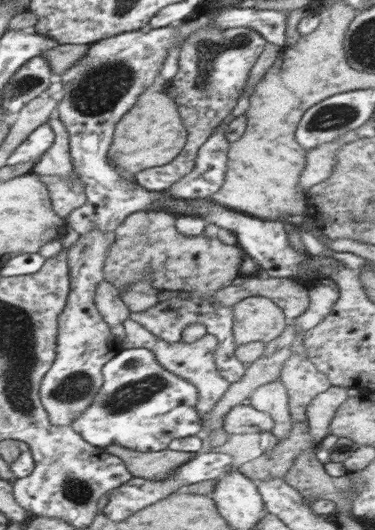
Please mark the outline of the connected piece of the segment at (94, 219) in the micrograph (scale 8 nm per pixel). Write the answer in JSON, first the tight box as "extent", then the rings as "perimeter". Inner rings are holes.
{"extent":[58,27,176,237],"perimeter":[[[176,27],[150,29],[148,33],[134,31],[108,37],[94,43],[88,57],[60,77],[60,81],[64,81],[64,91],[58,113],[72,135],[74,165],[82,173],[82,179],[88,183],[88,205],[84,205],[78,213],[70,215],[66,221],[68,229],[74,229],[80,237],[90,235],[108,223],[114,223],[116,231],[128,217],[132,217],[132,213],[146,211],[146,207],[158,197],[158,193],[150,193],[136,181],[126,181],[120,171],[116,171],[108,163],[108,155],[120,121],[156,83],[168,51],[172,47],[176,49],[176,37]]]}

